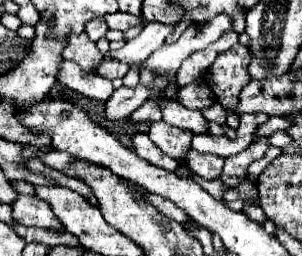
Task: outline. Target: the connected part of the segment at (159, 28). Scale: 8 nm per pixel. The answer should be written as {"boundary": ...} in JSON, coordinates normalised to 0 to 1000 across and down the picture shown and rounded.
{"boundary":[[[480,90],[480,113],[394,199],[361,199],[348,223],[374,223],[394,238],[414,238],[421,254],[460,254],[480,238],[520,184],[533,184],[560,129],[573,129],[579,105],[553,90]]]}

